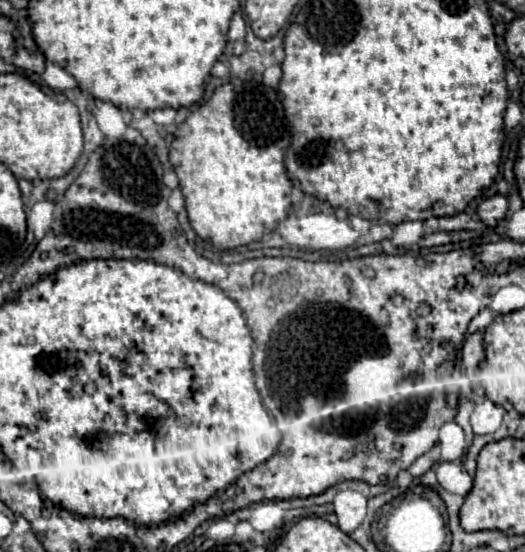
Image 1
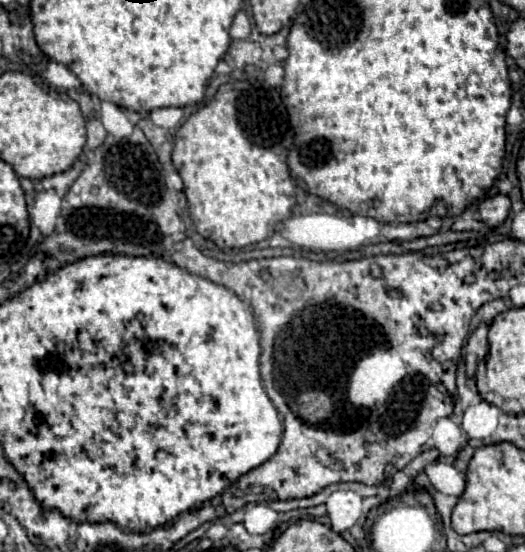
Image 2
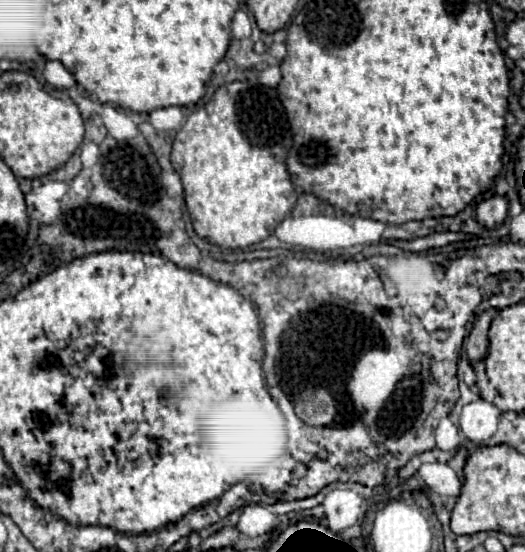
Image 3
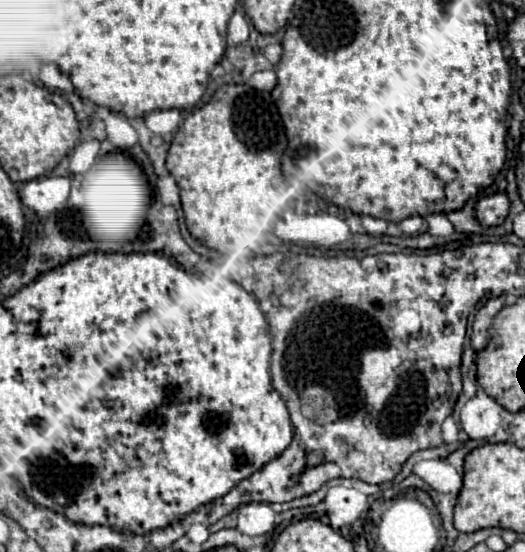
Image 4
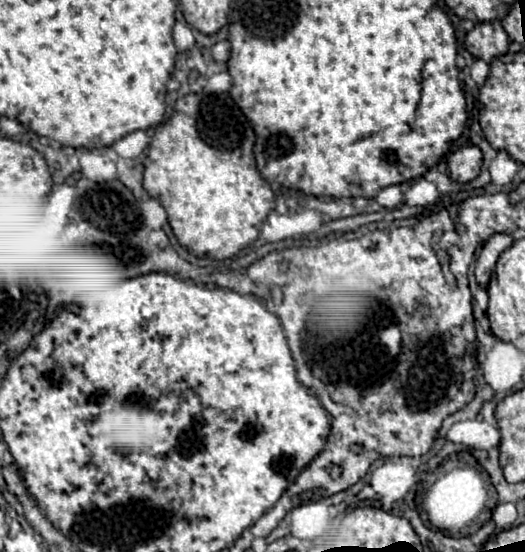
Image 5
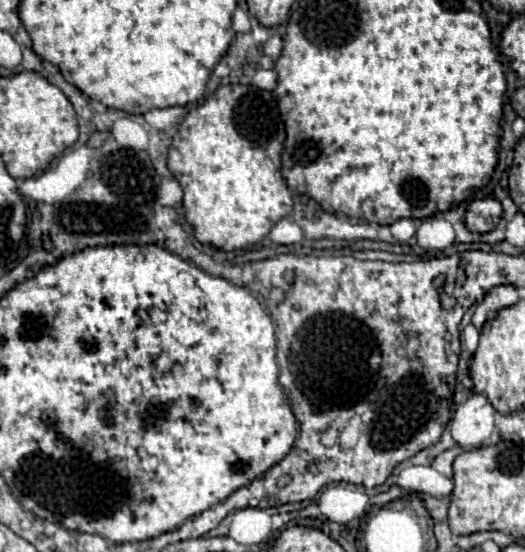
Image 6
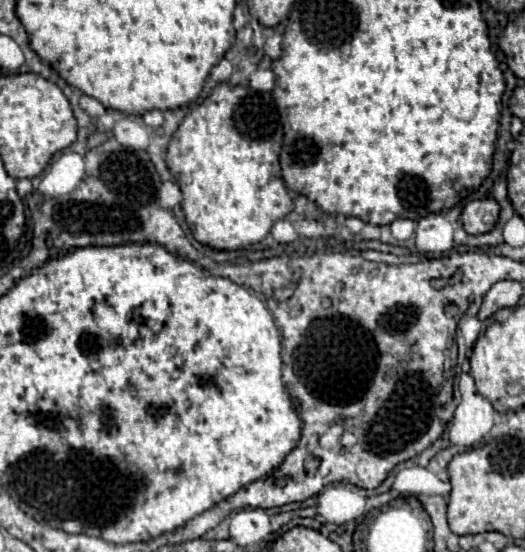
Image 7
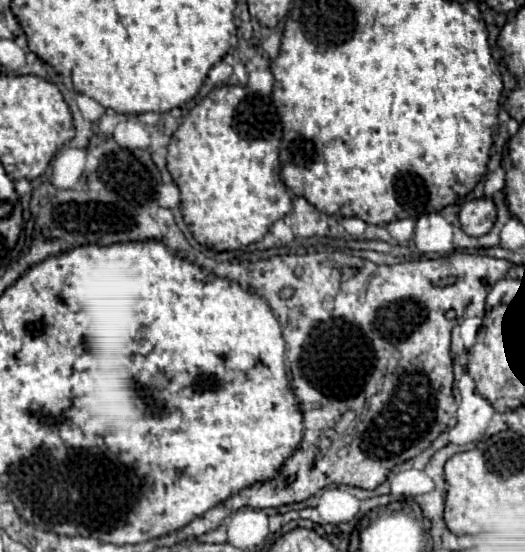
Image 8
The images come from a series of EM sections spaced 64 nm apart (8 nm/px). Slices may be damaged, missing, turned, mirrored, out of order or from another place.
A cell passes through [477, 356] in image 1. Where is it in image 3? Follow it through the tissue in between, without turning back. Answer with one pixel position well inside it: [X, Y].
[477, 346]

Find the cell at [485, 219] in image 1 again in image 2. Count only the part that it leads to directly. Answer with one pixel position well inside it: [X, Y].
[494, 212]

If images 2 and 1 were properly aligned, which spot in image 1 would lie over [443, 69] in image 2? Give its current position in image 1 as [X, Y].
[439, 70]

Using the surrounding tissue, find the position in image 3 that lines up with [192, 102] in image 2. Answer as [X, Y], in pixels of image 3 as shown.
[192, 102]

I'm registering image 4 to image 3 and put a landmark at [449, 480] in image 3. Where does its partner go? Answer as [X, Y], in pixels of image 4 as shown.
[452, 477]

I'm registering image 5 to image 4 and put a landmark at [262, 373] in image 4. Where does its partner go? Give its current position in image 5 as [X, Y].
[283, 374]

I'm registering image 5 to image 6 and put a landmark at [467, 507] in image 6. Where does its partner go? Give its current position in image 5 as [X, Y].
[515, 453]

